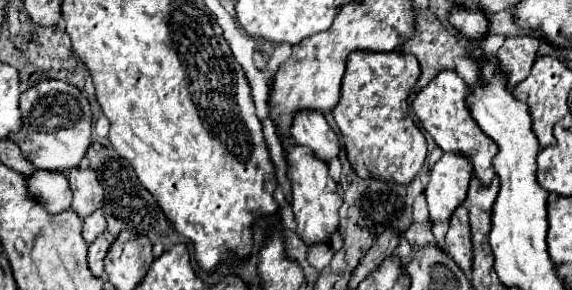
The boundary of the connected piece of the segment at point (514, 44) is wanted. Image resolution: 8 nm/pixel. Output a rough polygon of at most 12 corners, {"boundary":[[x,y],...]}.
{"boundary":[[508,37],[496,53],[510,91],[530,75],[540,41]]}

